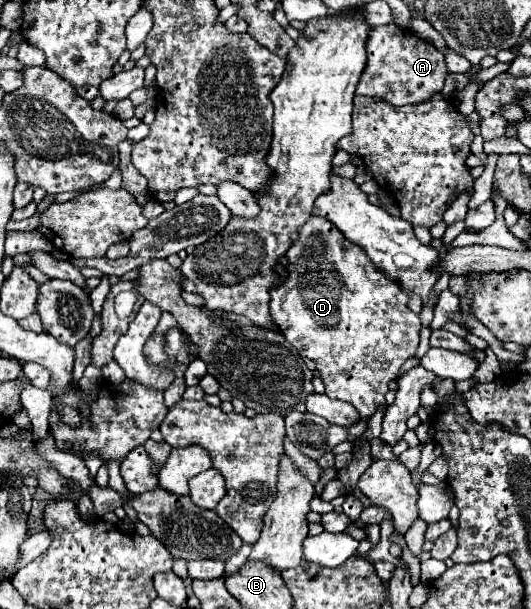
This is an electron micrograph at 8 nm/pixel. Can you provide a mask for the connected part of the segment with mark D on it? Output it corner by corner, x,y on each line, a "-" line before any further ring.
311,216
299,228
299,236
285,256
289,258
289,276
279,284
279,288
269,292
269,312
273,322
303,358
311,358
317,364
325,384
325,394
353,404
361,418
369,418
385,404
389,380
395,380
403,362
413,358
417,352
421,330
419,316
407,308
407,294
401,286
377,270
361,246
347,240
329,220
321,216

